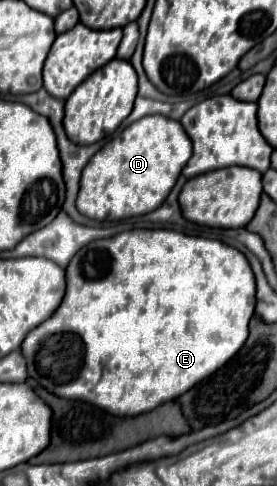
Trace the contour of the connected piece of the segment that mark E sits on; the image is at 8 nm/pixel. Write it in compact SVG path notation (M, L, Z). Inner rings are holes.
M132 229L122 231L108 239L98 239L82 247L66 265L66 297L62 299L60 307L48 317L42 325L34 327L26 339L22 341L22 355L26 359L28 375L46 391L50 391L56 397L72 399L72 401L84 401L94 407L104 409L110 415L124 417L124 415L142 415L158 405L176 399L178 395L186 393L186 389L194 387L202 377L208 377L214 373L214 369L220 369L238 349L244 345L248 337L248 321L254 315L256 305L256 285L254 285L254 273L246 261L246 257L220 241L214 239L202 239L202 237L190 237L178 231L170 229Z

